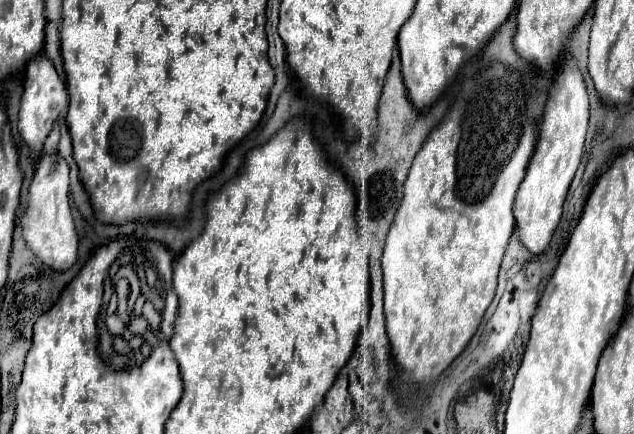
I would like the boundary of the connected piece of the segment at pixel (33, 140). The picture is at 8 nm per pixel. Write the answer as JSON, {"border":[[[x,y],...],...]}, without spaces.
{"border":[[[43,53],[37,55],[33,61],[29,61],[27,71],[25,71],[25,91],[21,95],[21,111],[19,111],[17,131],[19,131],[19,137],[23,139],[23,143],[29,147],[33,161],[37,161],[39,155],[43,153],[43,143],[45,143],[59,111],[67,109],[67,103],[69,103],[67,89],[65,89],[63,81],[59,79],[53,63]]]}

